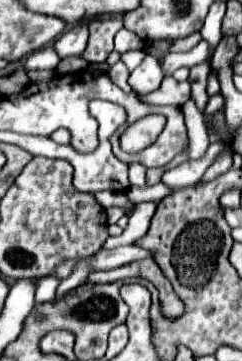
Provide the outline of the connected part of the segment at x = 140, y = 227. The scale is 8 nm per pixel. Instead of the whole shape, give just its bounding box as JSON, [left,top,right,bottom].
[104,203,156,247]

